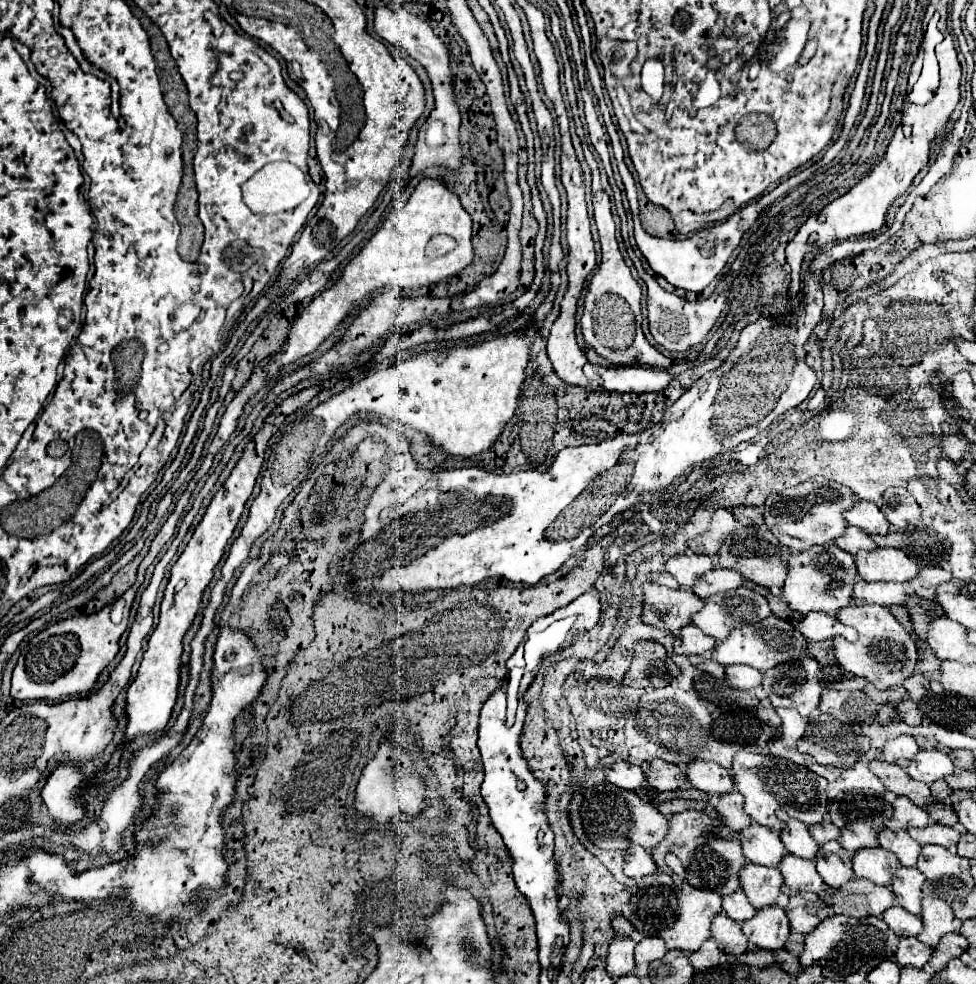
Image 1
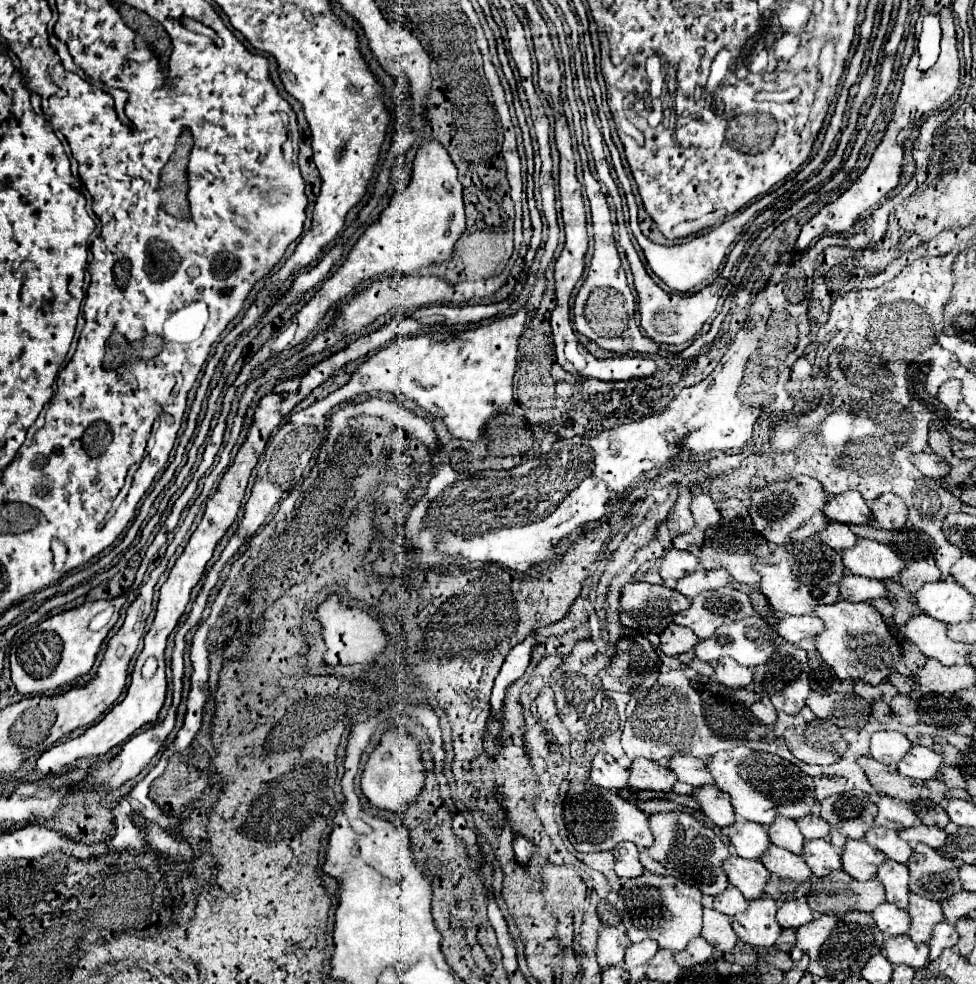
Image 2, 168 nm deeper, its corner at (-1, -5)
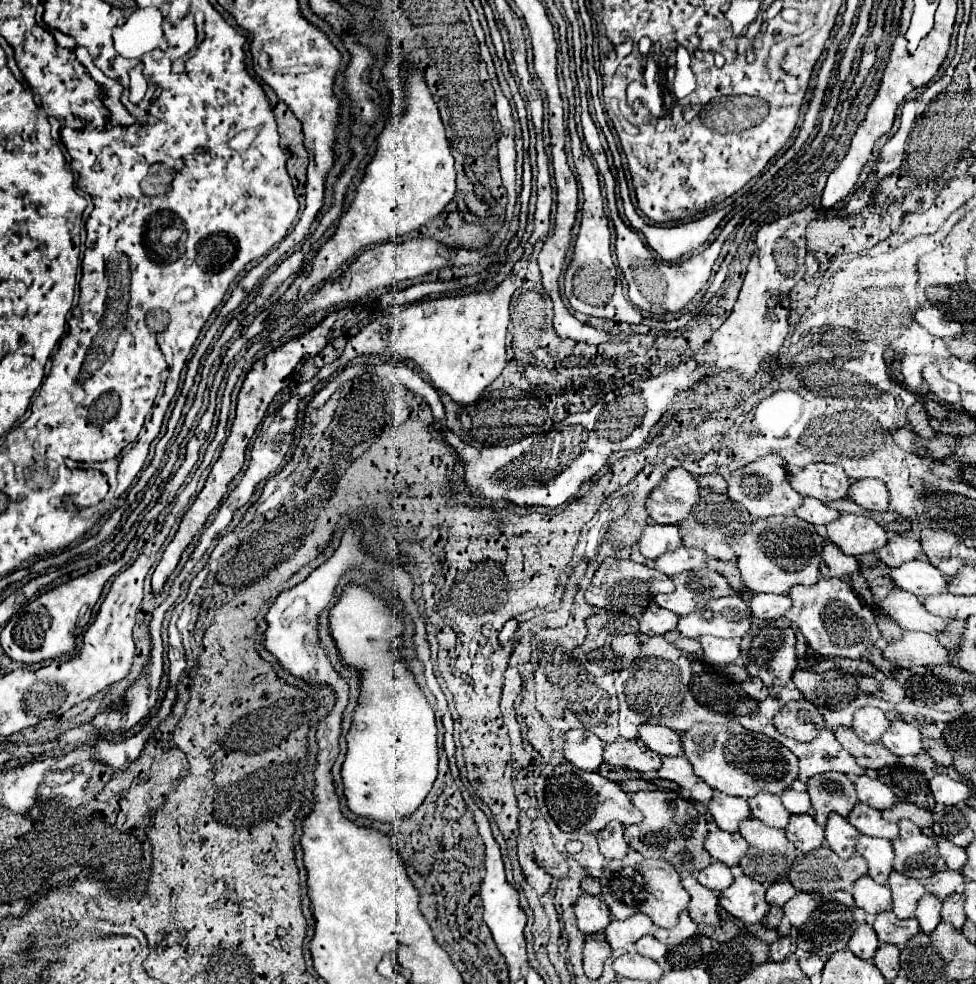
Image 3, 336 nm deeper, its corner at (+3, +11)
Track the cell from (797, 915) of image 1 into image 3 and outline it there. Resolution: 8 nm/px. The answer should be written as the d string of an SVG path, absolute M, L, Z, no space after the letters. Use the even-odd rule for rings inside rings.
M784 880L784 882L776 882L766 890L766 900L774 906L784 906L790 898L796 896L796 890L792 886L792 882Z

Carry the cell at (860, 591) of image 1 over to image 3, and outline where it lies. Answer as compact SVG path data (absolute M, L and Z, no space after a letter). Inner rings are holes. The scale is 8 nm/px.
M828 542L824 544L824 564L820 570L828 578L846 578L852 574L860 574L860 562L858 558L842 554L836 544Z

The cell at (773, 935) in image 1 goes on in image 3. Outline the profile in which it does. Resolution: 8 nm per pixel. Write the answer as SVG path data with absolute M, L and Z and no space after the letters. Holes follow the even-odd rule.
M742 874L732 882L730 888L718 892L718 900L720 906L740 922L760 924L770 910L770 904L766 902L764 894L766 888L760 882Z

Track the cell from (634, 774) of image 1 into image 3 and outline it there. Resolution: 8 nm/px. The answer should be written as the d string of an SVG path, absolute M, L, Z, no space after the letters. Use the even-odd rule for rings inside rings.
M590 730L566 732L564 758L582 770L598 770L604 764L604 742Z

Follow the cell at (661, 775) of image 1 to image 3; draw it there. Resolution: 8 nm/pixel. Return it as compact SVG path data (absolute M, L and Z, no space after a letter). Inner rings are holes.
M642 740L606 744L604 756L612 766L622 766L638 772L656 772L656 768L662 766L662 758L648 746L644 746Z

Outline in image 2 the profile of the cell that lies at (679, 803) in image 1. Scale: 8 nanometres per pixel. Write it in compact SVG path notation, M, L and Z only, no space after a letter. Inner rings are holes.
M644 800L636 804L642 812L646 814L654 814L654 812L670 812L670 810L684 810L684 806L670 802L670 800Z

